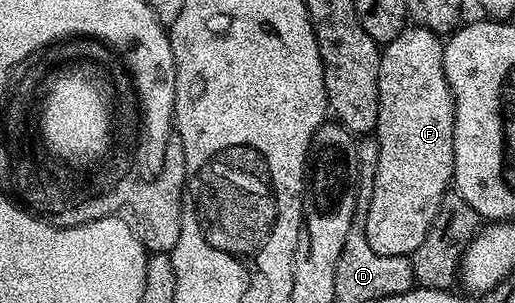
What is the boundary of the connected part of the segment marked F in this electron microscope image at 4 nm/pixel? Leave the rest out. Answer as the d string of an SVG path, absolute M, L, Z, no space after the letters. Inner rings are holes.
M411 24L381 50L379 59L378 162L372 167L374 186L366 201L366 238L376 255L410 257L424 243L432 219L451 188L454 175L454 96L444 75L444 41L425 25Z

